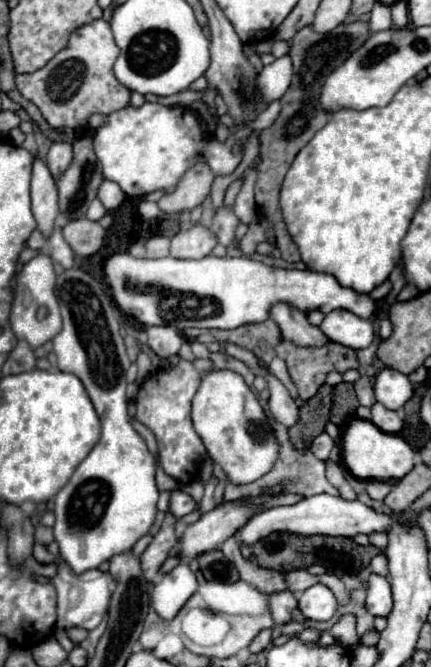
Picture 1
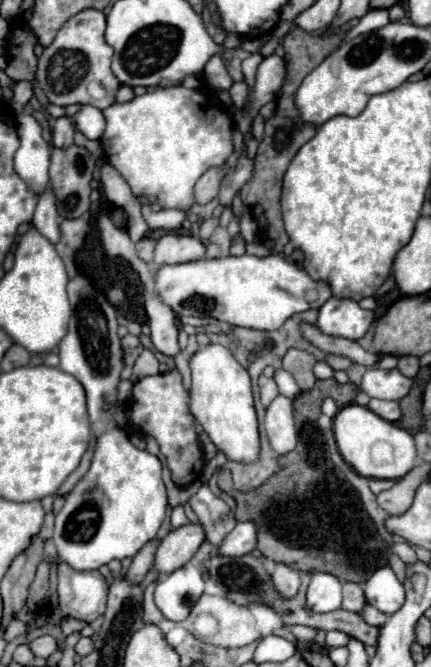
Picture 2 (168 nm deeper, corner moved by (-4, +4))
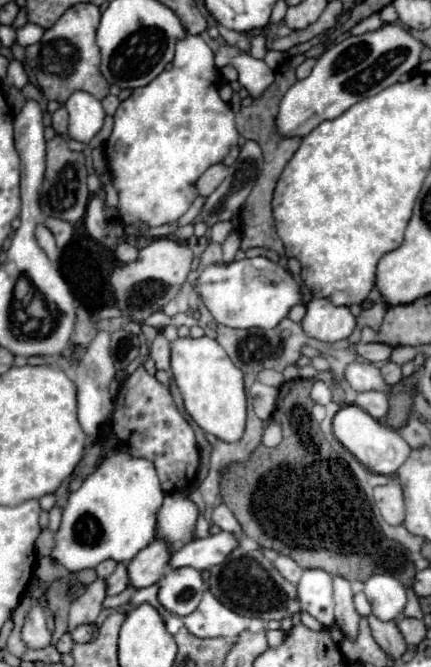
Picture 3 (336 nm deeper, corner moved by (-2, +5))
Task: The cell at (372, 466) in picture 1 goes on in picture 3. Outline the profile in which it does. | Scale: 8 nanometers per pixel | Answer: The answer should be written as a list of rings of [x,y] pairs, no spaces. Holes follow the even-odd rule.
[[[343,405],[337,411],[337,415],[333,417],[333,433],[335,433],[337,441],[351,455],[355,455],[355,459],[361,465],[365,465],[369,471],[381,473],[381,475],[395,475],[411,451],[411,447],[399,435],[399,431],[389,431],[389,427],[381,427],[381,423],[377,419],[373,419],[367,411],[361,411],[361,407],[357,407],[357,405]]]

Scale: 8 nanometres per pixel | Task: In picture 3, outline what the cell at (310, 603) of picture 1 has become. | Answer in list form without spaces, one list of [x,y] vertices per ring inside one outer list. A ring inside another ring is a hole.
[[[307,569],[303,571],[301,581],[297,583],[301,609],[321,621],[325,627],[335,623],[333,619],[333,577],[323,569]]]

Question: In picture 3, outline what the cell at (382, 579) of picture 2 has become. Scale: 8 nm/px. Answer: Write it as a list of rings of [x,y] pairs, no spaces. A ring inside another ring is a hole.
[[[371,575],[365,581],[365,595],[373,607],[373,615],[381,621],[393,621],[407,603],[405,587],[393,575]]]

